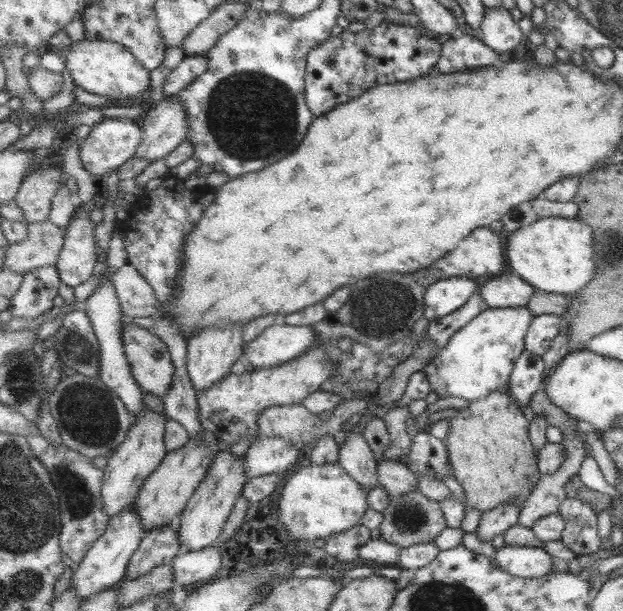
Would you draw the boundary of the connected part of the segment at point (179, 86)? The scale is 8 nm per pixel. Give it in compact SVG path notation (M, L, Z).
M207 54L189 55L184 62L168 74L164 92L166 96L178 95L190 85L195 84L211 68L211 60Z

